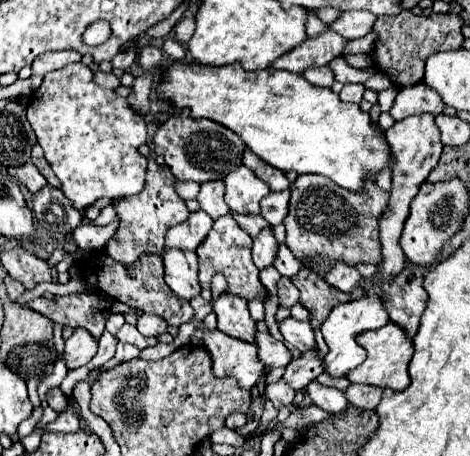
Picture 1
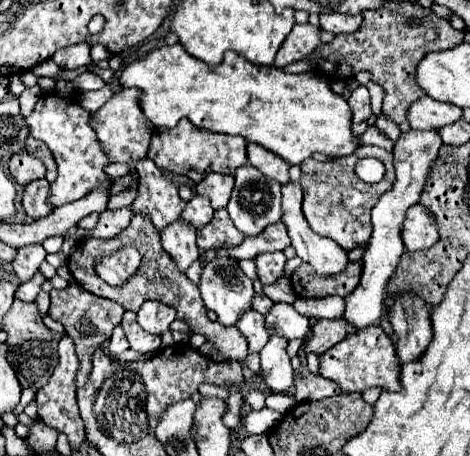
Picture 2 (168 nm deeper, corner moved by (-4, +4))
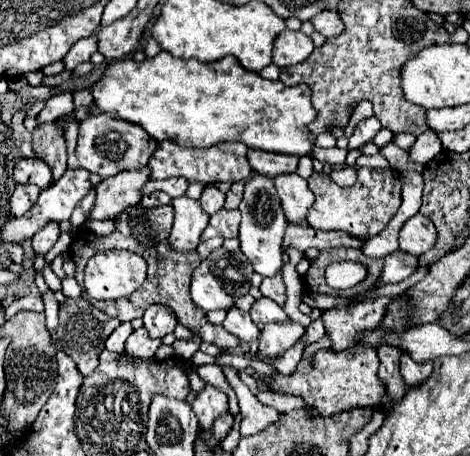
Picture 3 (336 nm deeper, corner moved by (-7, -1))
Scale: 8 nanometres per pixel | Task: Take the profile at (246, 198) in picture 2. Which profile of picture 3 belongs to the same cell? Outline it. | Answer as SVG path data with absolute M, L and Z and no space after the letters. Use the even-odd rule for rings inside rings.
M254 173L244 187L244 197L240 201L240 251L250 259L256 273L272 277L282 267L282 237L288 227L288 221L282 211L280 197L276 195L276 187L270 177Z

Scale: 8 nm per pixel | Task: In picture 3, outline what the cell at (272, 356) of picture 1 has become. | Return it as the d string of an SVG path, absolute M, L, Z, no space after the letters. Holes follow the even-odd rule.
M230 309L222 325L240 341L246 341L246 343L254 343L260 337L260 329L252 323L252 317L240 309Z

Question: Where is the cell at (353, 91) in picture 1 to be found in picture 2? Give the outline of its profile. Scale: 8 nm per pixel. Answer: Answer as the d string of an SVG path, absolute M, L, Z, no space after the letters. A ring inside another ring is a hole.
M359 86L351 92L349 106L351 106L351 112L353 112L353 124L359 124L359 122L365 122L365 120L371 118L369 92L367 92L365 86Z

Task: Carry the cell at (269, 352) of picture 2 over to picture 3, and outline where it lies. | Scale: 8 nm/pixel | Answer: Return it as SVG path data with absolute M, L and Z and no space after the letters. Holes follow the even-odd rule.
M294 321L268 323L260 335L260 357L264 357L266 361L282 357L302 335L304 327Z

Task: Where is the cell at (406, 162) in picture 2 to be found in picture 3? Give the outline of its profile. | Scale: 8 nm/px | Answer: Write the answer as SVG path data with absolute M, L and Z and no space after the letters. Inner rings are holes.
M424 131L416 143L410 147L410 163L418 163L418 165L426 165L434 155L438 155L442 151L442 143L438 139L438 135L434 131Z

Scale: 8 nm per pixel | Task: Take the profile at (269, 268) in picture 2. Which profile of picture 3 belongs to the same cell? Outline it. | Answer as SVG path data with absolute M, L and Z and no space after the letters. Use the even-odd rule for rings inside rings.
M276 275L272 279L264 277L260 291L262 291L264 297L270 297L272 301L276 301L280 305L284 305L284 301L286 301L286 287L284 287L284 281L282 281L282 275Z

